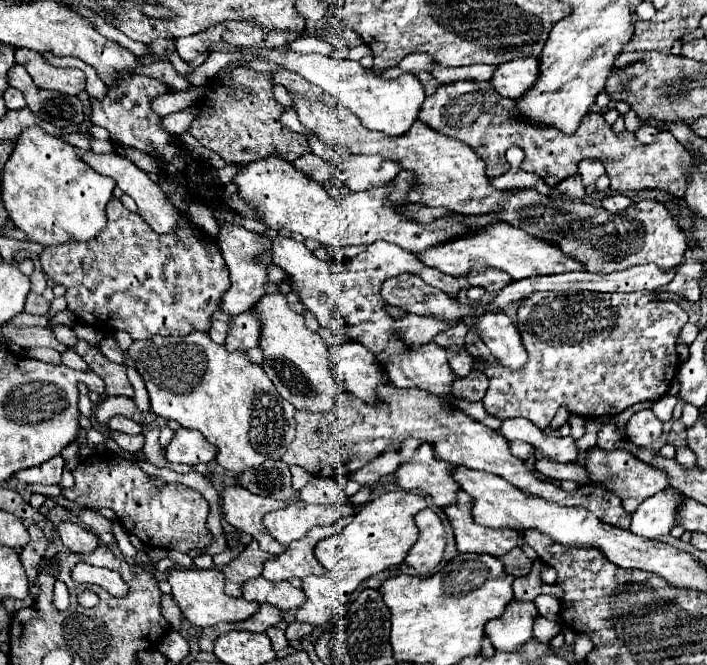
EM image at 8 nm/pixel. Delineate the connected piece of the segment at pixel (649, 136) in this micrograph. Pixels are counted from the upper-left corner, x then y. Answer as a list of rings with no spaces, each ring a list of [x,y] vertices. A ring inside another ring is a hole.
[[[648,124],[648,126],[640,126],[634,134],[638,136],[638,140],[642,140],[644,144],[650,144],[650,142],[654,142],[656,140],[656,136],[658,136],[658,128],[656,126],[652,126],[652,124]]]

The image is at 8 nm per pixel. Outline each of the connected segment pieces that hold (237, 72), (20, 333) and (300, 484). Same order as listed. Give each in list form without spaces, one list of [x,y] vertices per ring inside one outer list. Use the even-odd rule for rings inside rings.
[[[246,64],[222,68],[204,94],[192,104],[192,108],[196,108],[196,118],[188,132],[228,164],[252,162],[266,156],[280,156],[292,162],[298,156],[308,154],[308,138],[282,126],[280,116],[284,106],[274,100],[272,88],[274,82],[268,72],[254,72]]]
[[[2,326],[2,332],[8,340],[12,340],[14,344],[18,344],[24,350],[30,348],[38,348],[38,346],[46,346],[46,348],[54,348],[58,352],[66,352],[68,348],[64,344],[60,344],[54,336],[54,332],[50,328],[40,328],[40,326],[32,326],[32,328],[10,328],[10,326]]]
[[[296,465],[291,466],[290,471],[292,474],[292,485],[295,490],[301,490],[313,477]]]

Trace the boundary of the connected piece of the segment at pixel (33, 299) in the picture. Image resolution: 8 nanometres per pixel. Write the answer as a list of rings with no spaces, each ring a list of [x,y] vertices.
[[[30,292],[30,294],[28,294],[24,312],[28,312],[28,314],[46,314],[48,310],[50,310],[50,302],[48,302],[48,300],[44,300],[44,296],[34,294],[34,292]]]

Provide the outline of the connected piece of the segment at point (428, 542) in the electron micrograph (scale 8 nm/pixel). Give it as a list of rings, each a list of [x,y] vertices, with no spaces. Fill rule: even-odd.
[[[430,508],[418,512],[414,522],[416,522],[420,534],[418,534],[418,542],[406,556],[406,564],[416,568],[418,574],[428,574],[442,560],[444,546],[446,546],[444,526]]]

